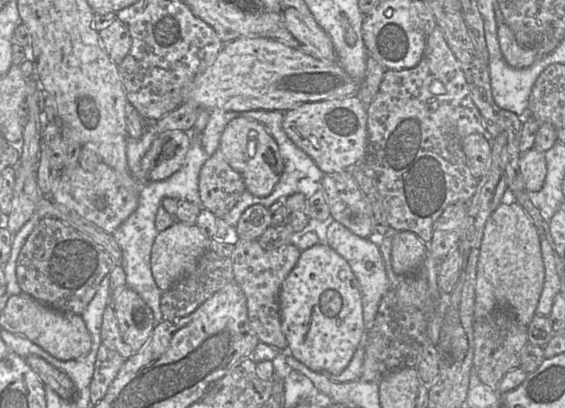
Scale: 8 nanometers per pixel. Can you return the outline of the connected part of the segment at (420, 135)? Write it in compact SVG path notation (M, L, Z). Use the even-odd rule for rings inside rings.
M438 26L426 37L424 53L415 67L385 70L379 90L367 108L367 113L365 162L375 173L375 181L384 205L387 223L392 231L414 233L424 244L428 245L432 239L434 224L443 211L452 204L468 204L478 187L478 179L472 175L467 166L461 145L462 139L477 133L482 134L490 144L492 140L471 98L460 63ZM433 81L440 81L445 87L445 93L433 94L430 91Z

